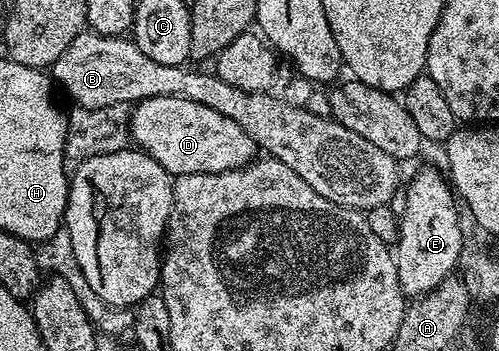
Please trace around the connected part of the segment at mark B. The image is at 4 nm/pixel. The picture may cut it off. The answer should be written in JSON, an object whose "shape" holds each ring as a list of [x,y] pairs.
{"shape":[[[84,30],[69,43],[68,49],[64,50],[60,58],[51,65],[50,74],[53,81],[57,85],[59,83],[67,94],[76,100],[74,102],[79,107],[98,108],[118,104],[130,106],[148,98],[174,96],[188,98],[189,101],[199,102],[200,105],[217,110],[225,117],[231,118],[248,133],[261,151],[266,150],[267,155],[291,167],[296,174],[300,175],[300,178],[304,178],[304,182],[308,182],[308,186],[312,186],[312,190],[316,190],[316,194],[328,198],[328,202],[336,202],[336,206],[359,210],[384,207],[389,205],[393,195],[400,188],[399,161],[384,154],[384,150],[380,150],[377,146],[372,146],[372,142],[360,138],[360,134],[355,134],[353,130],[340,126],[340,122],[331,120],[329,115],[317,116],[316,113],[309,112],[306,108],[272,95],[274,94],[272,92],[240,90],[240,88],[226,84],[218,76],[204,74],[196,68],[188,69],[189,67],[186,66],[164,66],[163,63],[153,62],[152,58],[148,58],[139,50],[133,39],[129,37],[104,36],[98,32]]]}

